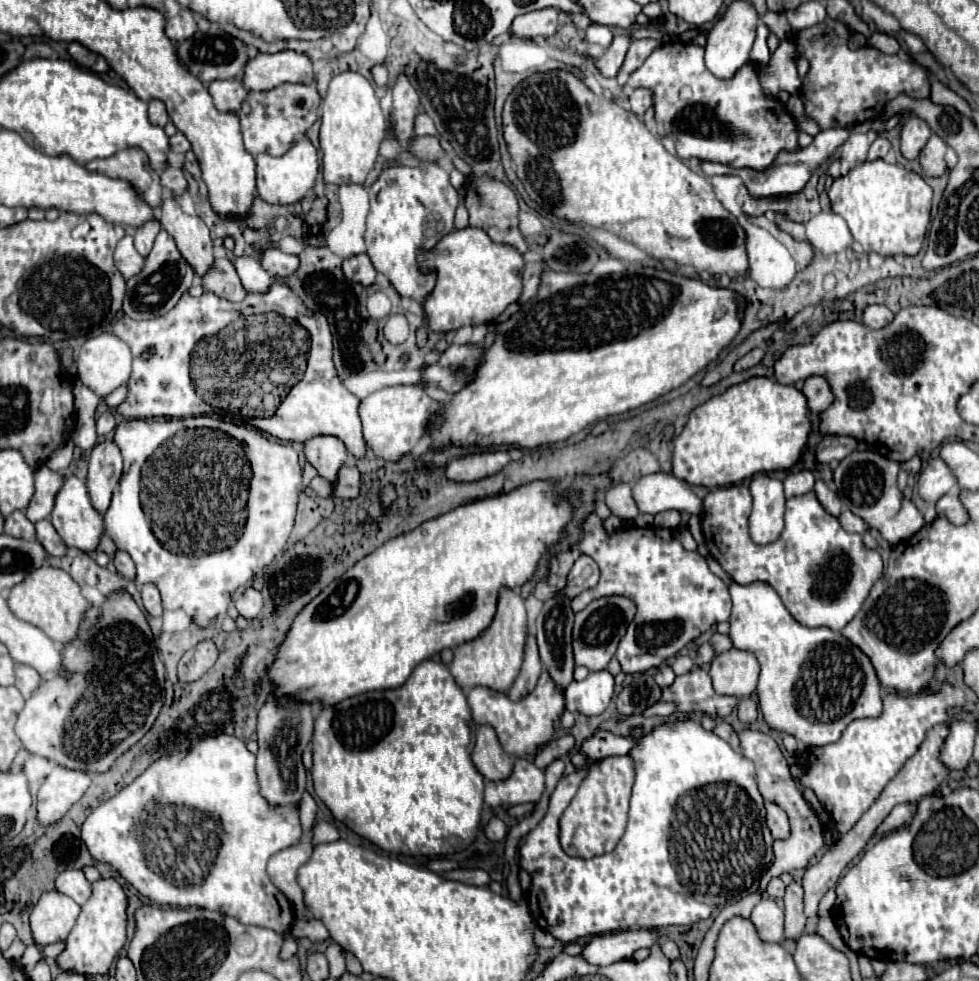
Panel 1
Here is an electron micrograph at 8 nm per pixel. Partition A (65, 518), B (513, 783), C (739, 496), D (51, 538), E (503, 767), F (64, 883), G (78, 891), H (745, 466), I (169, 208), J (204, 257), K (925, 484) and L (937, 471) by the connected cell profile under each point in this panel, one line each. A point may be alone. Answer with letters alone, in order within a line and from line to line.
A
B
C
D
E
F G
H
I J
K L

